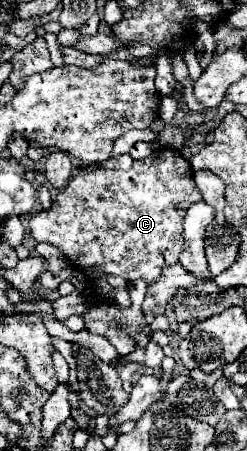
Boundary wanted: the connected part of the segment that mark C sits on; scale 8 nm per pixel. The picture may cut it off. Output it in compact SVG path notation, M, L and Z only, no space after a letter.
M169 148L155 152L159 154L151 154L145 160L135 160L129 170L97 168L73 176L69 184L55 196L51 210L41 210L29 220L31 236L37 242L57 246L69 258L71 266L85 272L87 294L95 298L107 298L107 302L115 302L115 288L107 282L107 276L121 276L127 282L143 278L147 284L153 284L161 278L163 268L179 262L183 252L183 218L187 208L201 200L201 194L195 188L191 164L179 152Z

